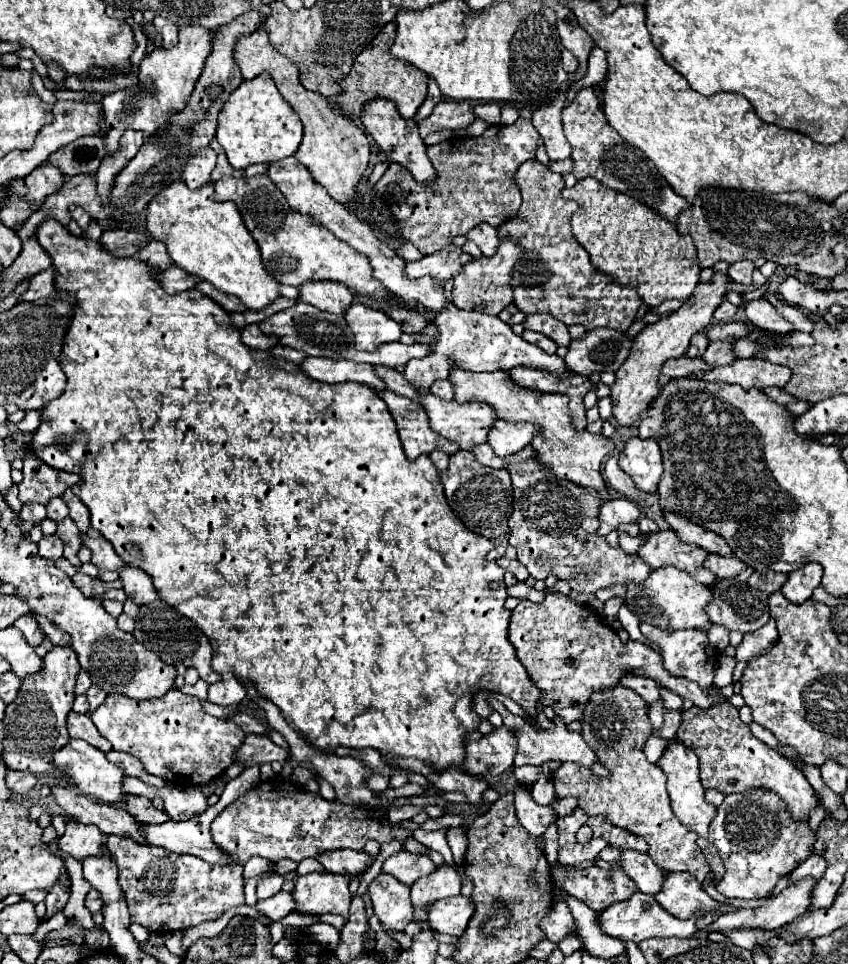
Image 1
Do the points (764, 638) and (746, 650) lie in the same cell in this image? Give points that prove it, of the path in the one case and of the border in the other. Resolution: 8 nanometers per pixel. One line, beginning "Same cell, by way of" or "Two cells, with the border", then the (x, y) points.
Same cell, by way of (755, 642)

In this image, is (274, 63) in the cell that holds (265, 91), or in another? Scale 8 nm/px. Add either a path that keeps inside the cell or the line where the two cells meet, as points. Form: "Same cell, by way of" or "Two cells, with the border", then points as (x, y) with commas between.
Two cells, with the border (244, 80), (251, 80), (267, 72), (271, 76), (273, 83), (277, 86), (279, 93), (281, 93), (297, 115)

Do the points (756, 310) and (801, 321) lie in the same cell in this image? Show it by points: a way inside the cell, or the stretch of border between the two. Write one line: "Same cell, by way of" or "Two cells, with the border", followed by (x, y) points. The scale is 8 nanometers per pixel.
Two cells, with the border (762, 298), (771, 303), (796, 330)

